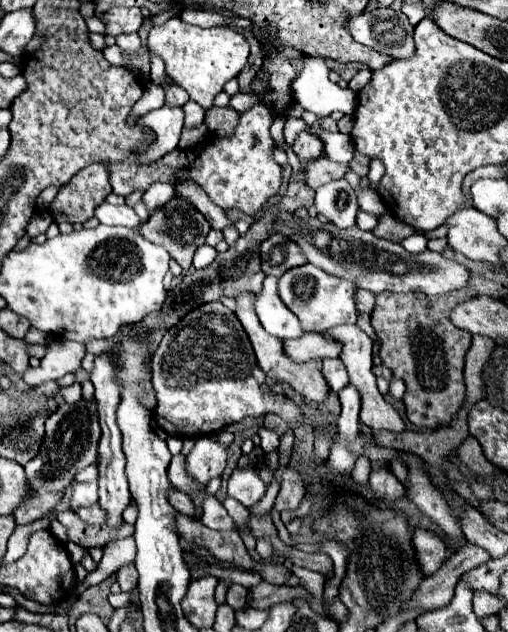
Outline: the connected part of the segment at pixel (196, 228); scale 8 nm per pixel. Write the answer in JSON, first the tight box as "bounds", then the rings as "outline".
{"bounds":[139,196,211,270],"outline":[[[173,196],[165,206],[157,208],[149,220],[139,228],[139,232],[153,244],[159,244],[163,246],[173,260],[177,260],[177,264],[183,268],[183,270],[189,270],[191,268],[191,260],[193,260],[193,254],[199,246],[205,244],[205,238],[211,230],[211,224],[209,220],[193,206],[189,204],[187,200],[181,200],[177,196]]]}

